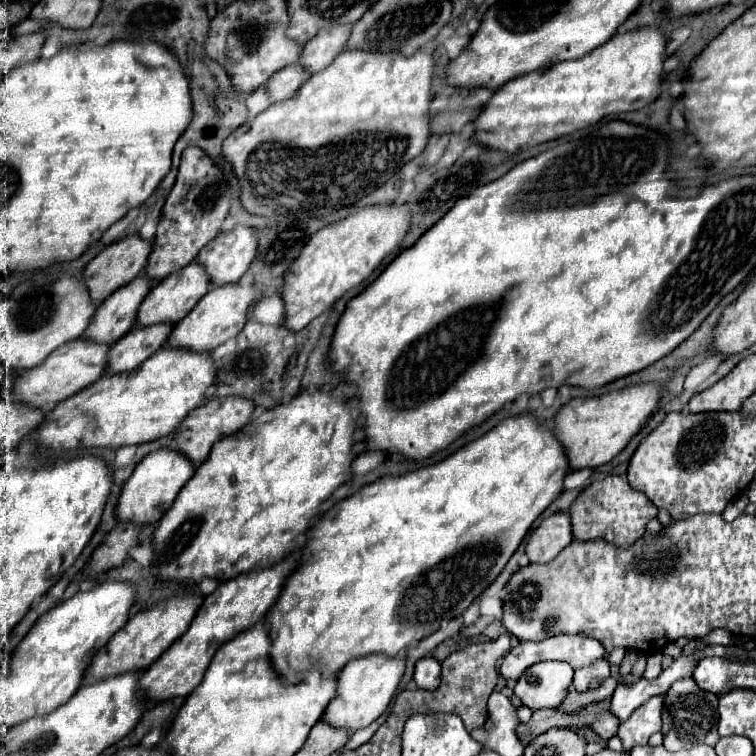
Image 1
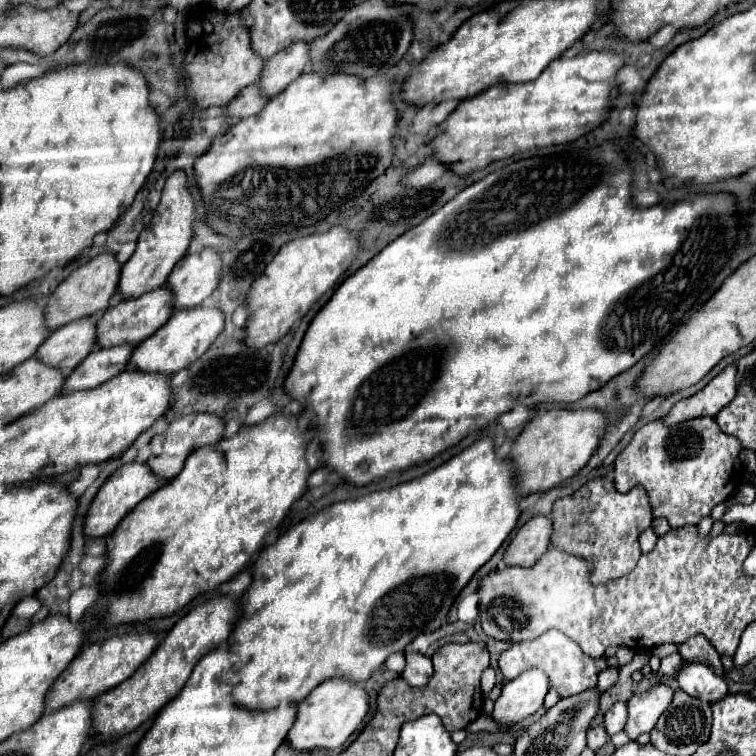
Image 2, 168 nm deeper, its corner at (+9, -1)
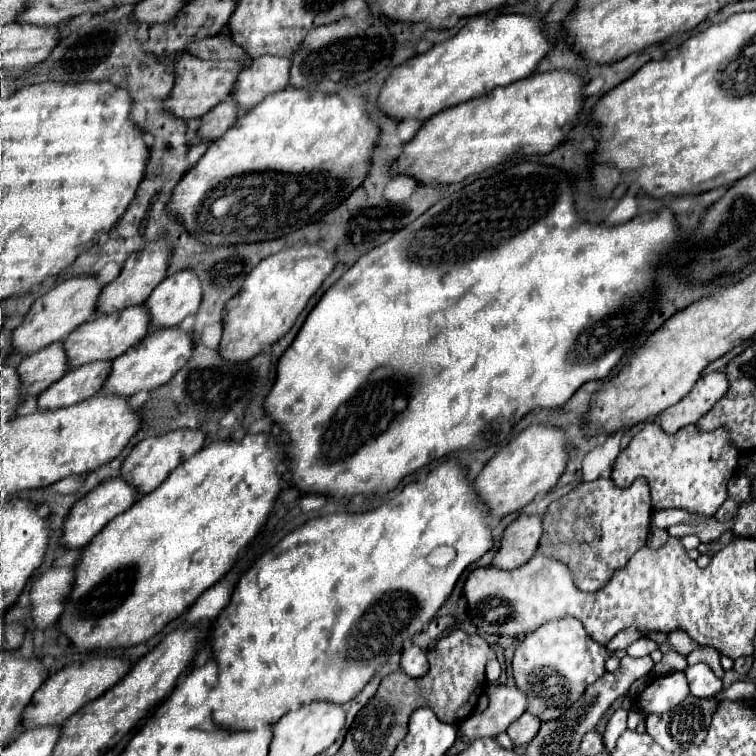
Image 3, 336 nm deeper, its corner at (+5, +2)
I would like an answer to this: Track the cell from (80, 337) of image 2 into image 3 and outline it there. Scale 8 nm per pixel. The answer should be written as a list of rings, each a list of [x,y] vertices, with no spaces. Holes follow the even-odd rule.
[[[62,341],[22,357],[22,363],[18,365],[22,387],[28,393],[28,397],[38,397],[52,383],[62,379],[68,369],[70,369],[70,363]]]

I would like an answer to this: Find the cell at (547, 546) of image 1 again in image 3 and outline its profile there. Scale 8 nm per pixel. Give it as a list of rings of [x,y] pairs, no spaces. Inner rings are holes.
[[[520,515],[502,535],[494,565],[500,569],[516,569],[524,565],[536,551],[542,537],[542,519],[538,515]]]

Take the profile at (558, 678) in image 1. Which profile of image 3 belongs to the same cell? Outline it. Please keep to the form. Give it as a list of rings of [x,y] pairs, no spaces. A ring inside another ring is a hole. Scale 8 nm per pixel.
[[[490,685],[490,705],[482,713],[472,713],[460,725],[460,737],[474,741],[480,737],[494,737],[508,729],[510,723],[520,719],[528,709],[528,695],[516,685]]]

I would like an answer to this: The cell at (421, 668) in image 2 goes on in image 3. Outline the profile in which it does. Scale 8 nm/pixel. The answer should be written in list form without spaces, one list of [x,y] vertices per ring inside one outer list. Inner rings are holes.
[[[406,645],[402,651],[400,667],[410,677],[424,677],[428,673],[428,657],[418,645]]]

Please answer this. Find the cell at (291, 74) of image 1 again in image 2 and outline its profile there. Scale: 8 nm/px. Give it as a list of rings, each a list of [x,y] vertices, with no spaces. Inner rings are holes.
[[[246,86],[228,106],[226,106],[226,118],[248,118],[248,116],[254,116],[258,114],[264,104],[268,100],[260,94],[260,88],[258,86]]]

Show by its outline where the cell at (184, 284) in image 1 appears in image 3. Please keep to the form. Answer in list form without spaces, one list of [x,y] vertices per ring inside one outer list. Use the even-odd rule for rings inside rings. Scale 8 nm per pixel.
[[[134,305],[110,315],[98,315],[92,321],[82,323],[76,331],[68,335],[68,339],[64,339],[70,367],[80,367],[84,363],[98,359],[116,359],[132,345],[140,343],[140,339],[144,339],[148,331],[150,331],[150,311],[146,305]]]

